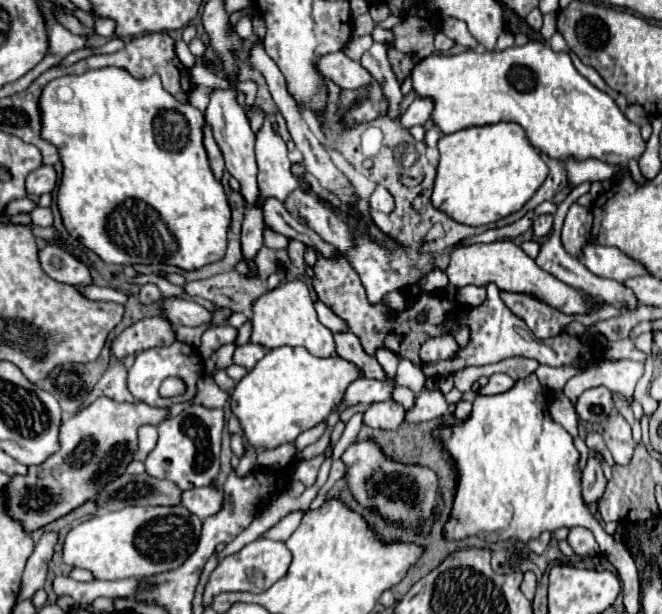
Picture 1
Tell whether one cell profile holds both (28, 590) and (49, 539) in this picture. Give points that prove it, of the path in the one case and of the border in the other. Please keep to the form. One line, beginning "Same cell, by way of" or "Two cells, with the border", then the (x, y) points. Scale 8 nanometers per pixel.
Same cell, by way of (36, 565)

